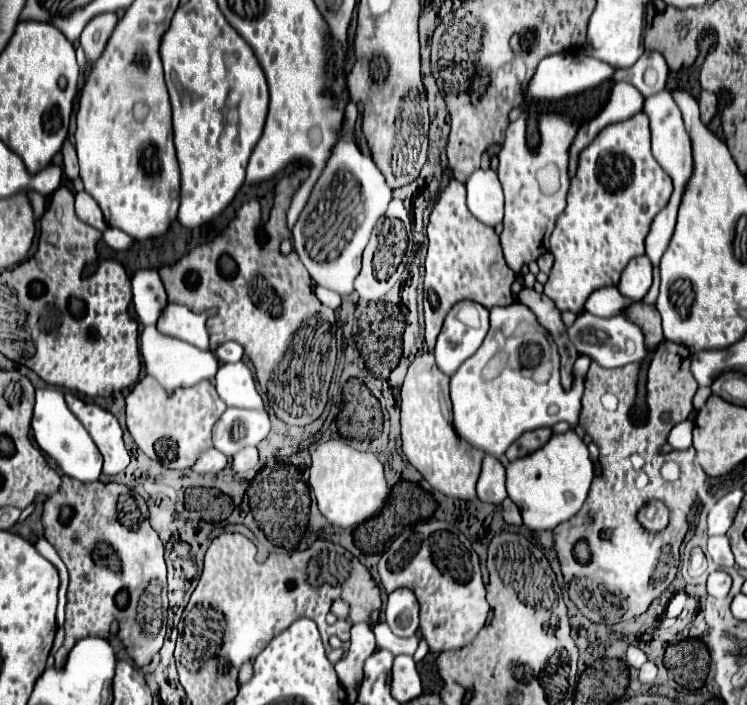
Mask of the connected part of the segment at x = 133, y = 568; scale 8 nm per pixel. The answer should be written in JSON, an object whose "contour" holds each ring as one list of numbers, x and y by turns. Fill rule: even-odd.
{"contour":[[66,475,62,477,62,481,72,483,62,483,60,489,46,499,42,513,44,535,62,557,70,575,66,603,66,639,62,649,58,649,54,655,56,669,64,667,68,651,78,639,96,635,106,639,110,635,110,621,114,619,120,621,120,639,128,655,138,667,144,667,160,651,166,633,162,629,160,635,146,637,142,627,138,627,136,623,136,607,140,595,152,579,166,579,164,545,150,525,142,525,140,529,132,531,118,521,118,483,80,483,74,479,66,479],[122,589,128,591,130,603,126,609,118,611,114,597]]}

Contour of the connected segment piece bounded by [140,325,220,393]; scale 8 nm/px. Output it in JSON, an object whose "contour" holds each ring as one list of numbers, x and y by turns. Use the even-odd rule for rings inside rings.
{"contour":[[154,325,144,327,140,335,140,353,144,357,146,373,152,375,168,393,172,393,178,387,192,387,202,379,214,379,220,363,210,351,202,351,186,341,180,341,176,337,162,335]]}

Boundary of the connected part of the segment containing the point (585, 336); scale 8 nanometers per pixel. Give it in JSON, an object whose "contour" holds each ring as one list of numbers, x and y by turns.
{"contour":[[566,311,566,313,562,313,562,319,564,319,564,323,568,327,576,321,568,329,570,341,574,343,578,353,588,355,590,359,598,361,602,367,612,369,612,367,622,367,622,365,628,365,628,363,636,363,636,361,642,361,646,357,646,353,648,353,642,329,634,321,630,321,626,315,616,315,616,317,604,319,604,317,596,317,596,315,590,315,590,313,584,311,576,319,574,313]]}

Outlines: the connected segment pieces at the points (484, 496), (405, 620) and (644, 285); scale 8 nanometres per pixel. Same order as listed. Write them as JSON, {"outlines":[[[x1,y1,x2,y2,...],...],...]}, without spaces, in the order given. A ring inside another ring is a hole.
{"outlines":[[[486,455,482,463,482,473,478,479,478,499,500,505,506,499,504,481,506,481,504,465,496,457],[490,499,502,499,502,501,490,501]],[[396,589,388,595,386,623,390,629,418,629,418,601,410,589]],[[646,255,642,257,634,257,634,261,630,261,630,265,626,265,626,269,622,271,618,289,632,299,642,299,648,289,652,285,652,263]]]}

